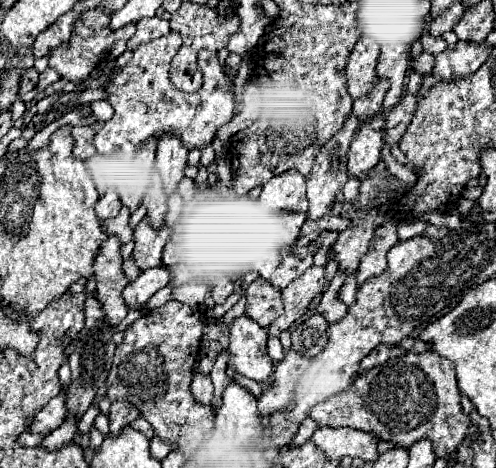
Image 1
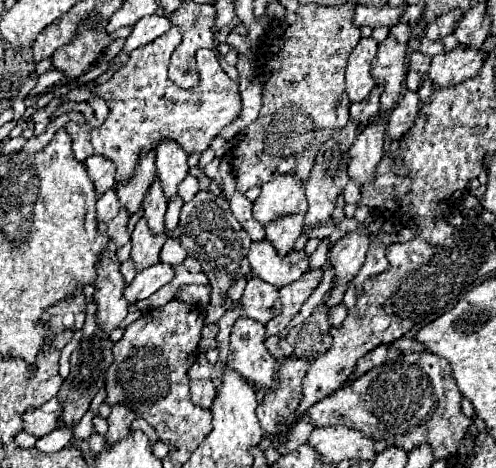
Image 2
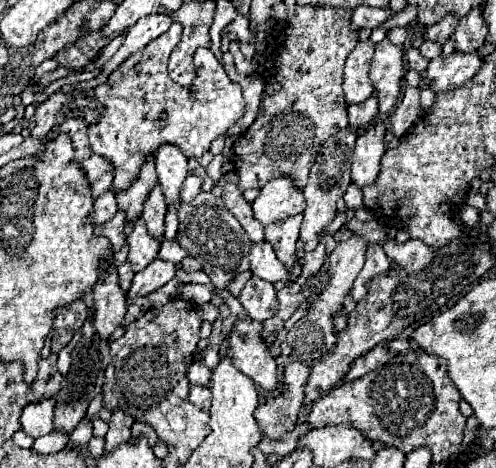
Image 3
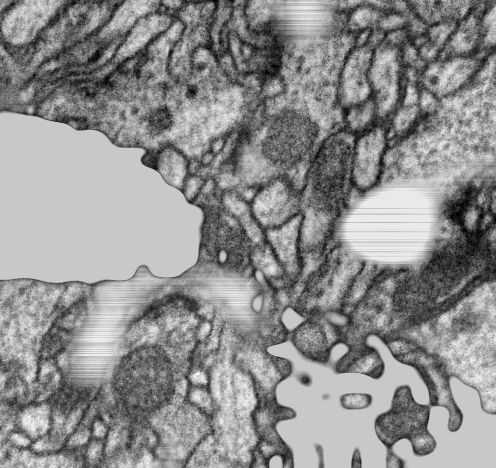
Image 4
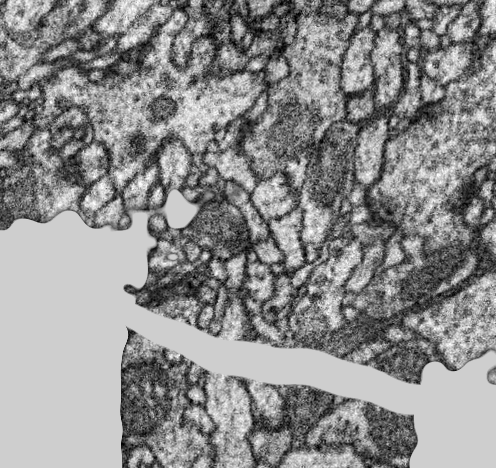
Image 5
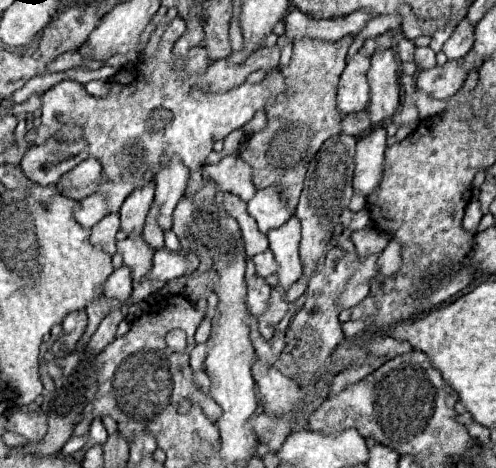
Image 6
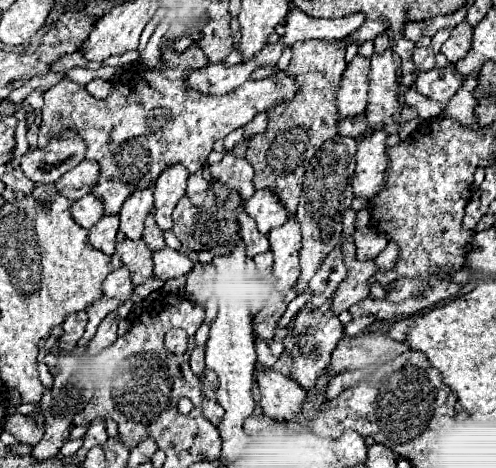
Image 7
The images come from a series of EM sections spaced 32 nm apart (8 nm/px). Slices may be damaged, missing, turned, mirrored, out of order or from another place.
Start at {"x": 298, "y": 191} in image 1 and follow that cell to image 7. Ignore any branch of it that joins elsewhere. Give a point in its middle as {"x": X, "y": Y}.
{"x": 270, "y": 213}

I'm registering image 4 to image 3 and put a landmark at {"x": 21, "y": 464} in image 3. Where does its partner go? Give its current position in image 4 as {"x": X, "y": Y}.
{"x": 21, "y": 464}

